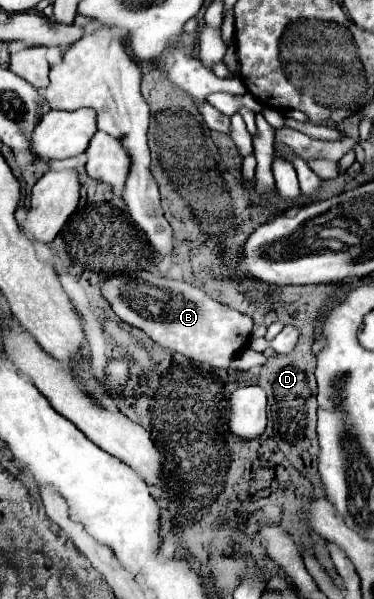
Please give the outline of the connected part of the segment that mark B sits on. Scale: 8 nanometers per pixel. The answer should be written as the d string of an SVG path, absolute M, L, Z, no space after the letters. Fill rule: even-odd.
M147 270L117 274L103 282L103 298L129 326L143 330L151 340L183 354L205 368L227 368L229 360L247 346L253 320L209 298L201 288L181 280L167 280Z

